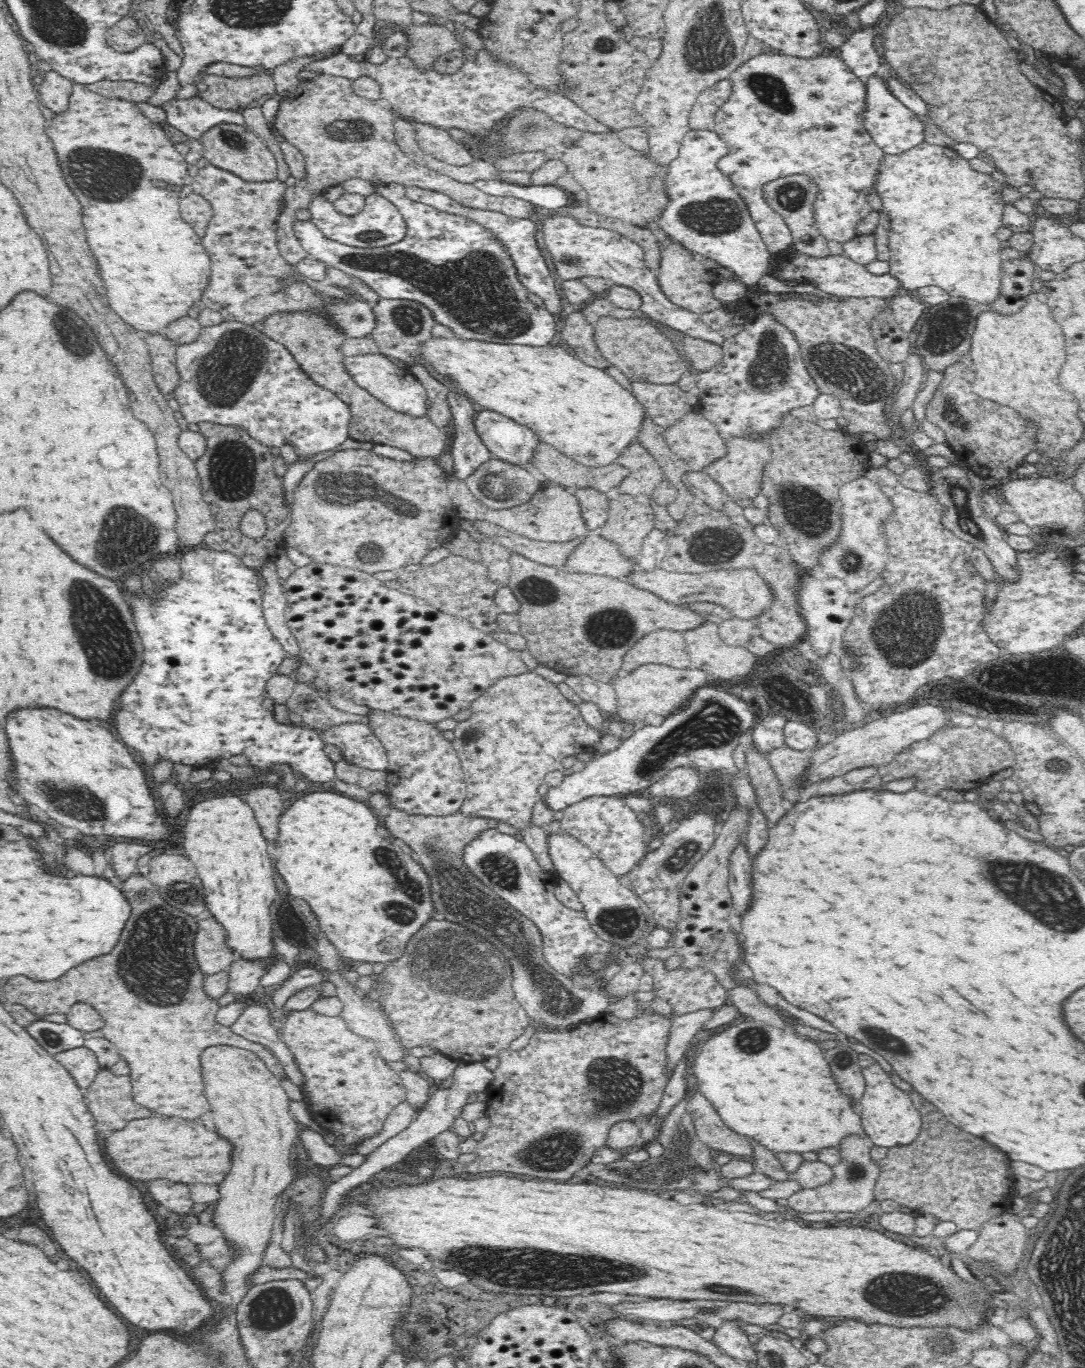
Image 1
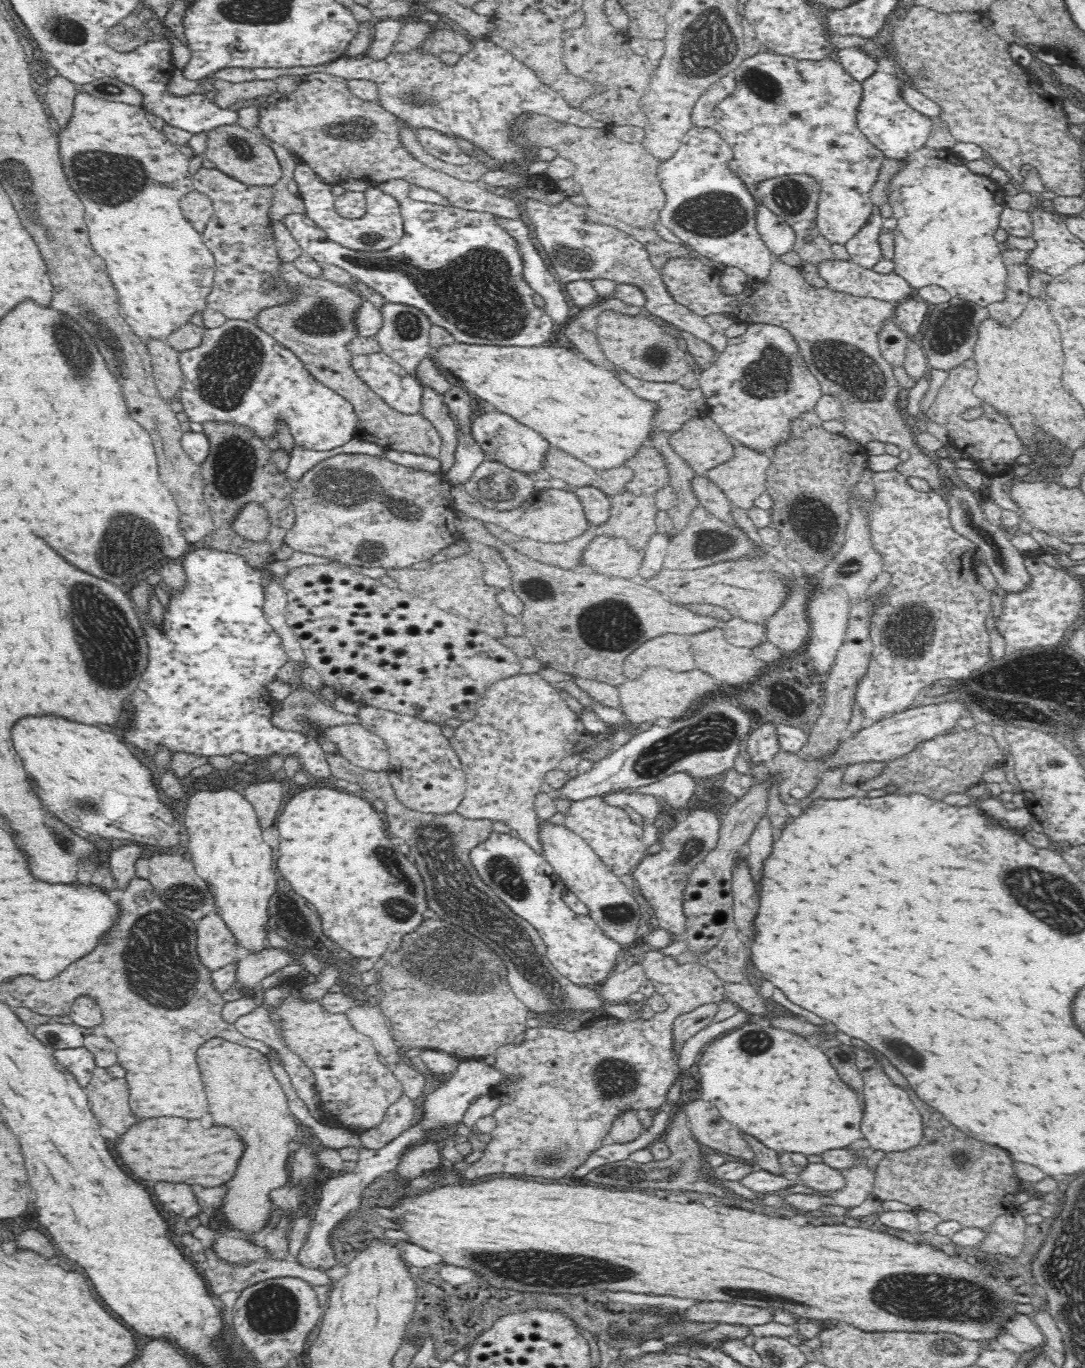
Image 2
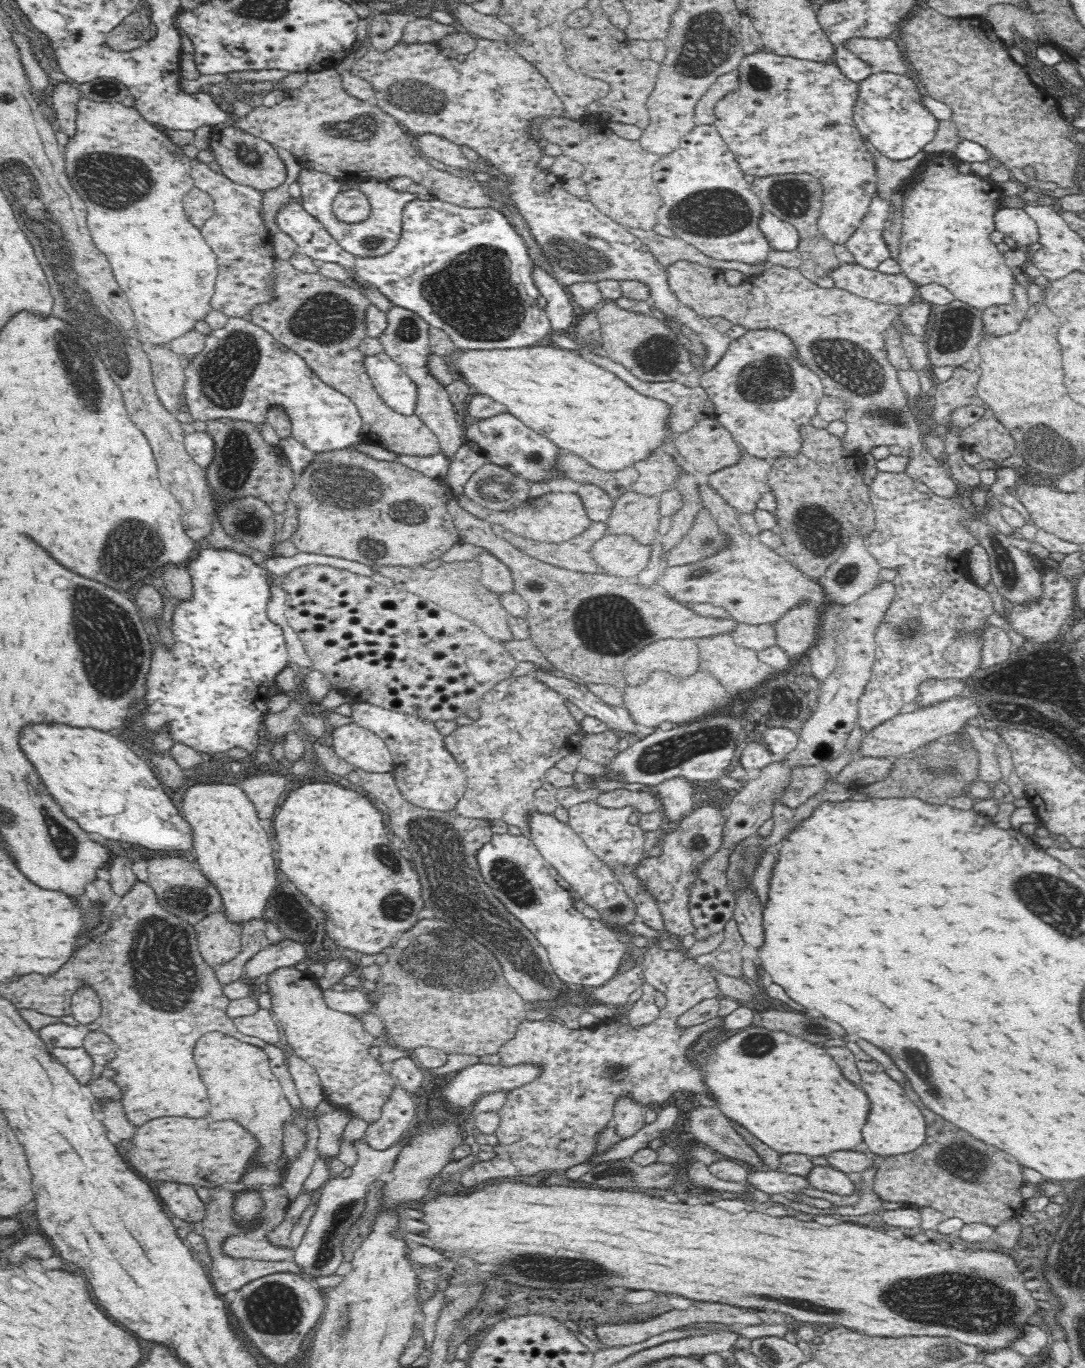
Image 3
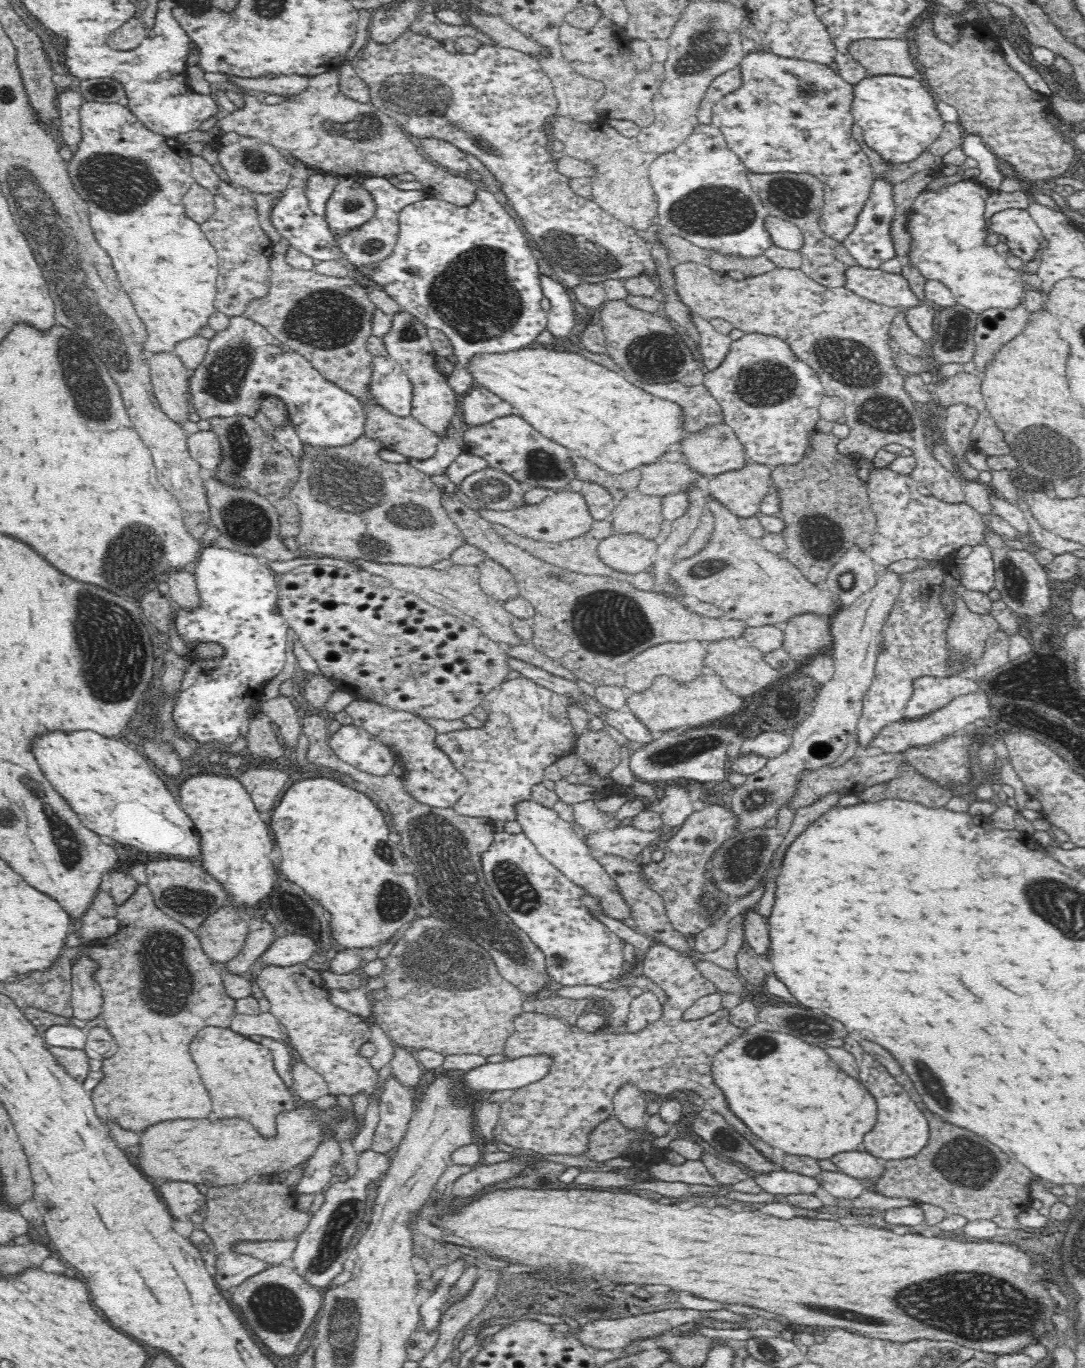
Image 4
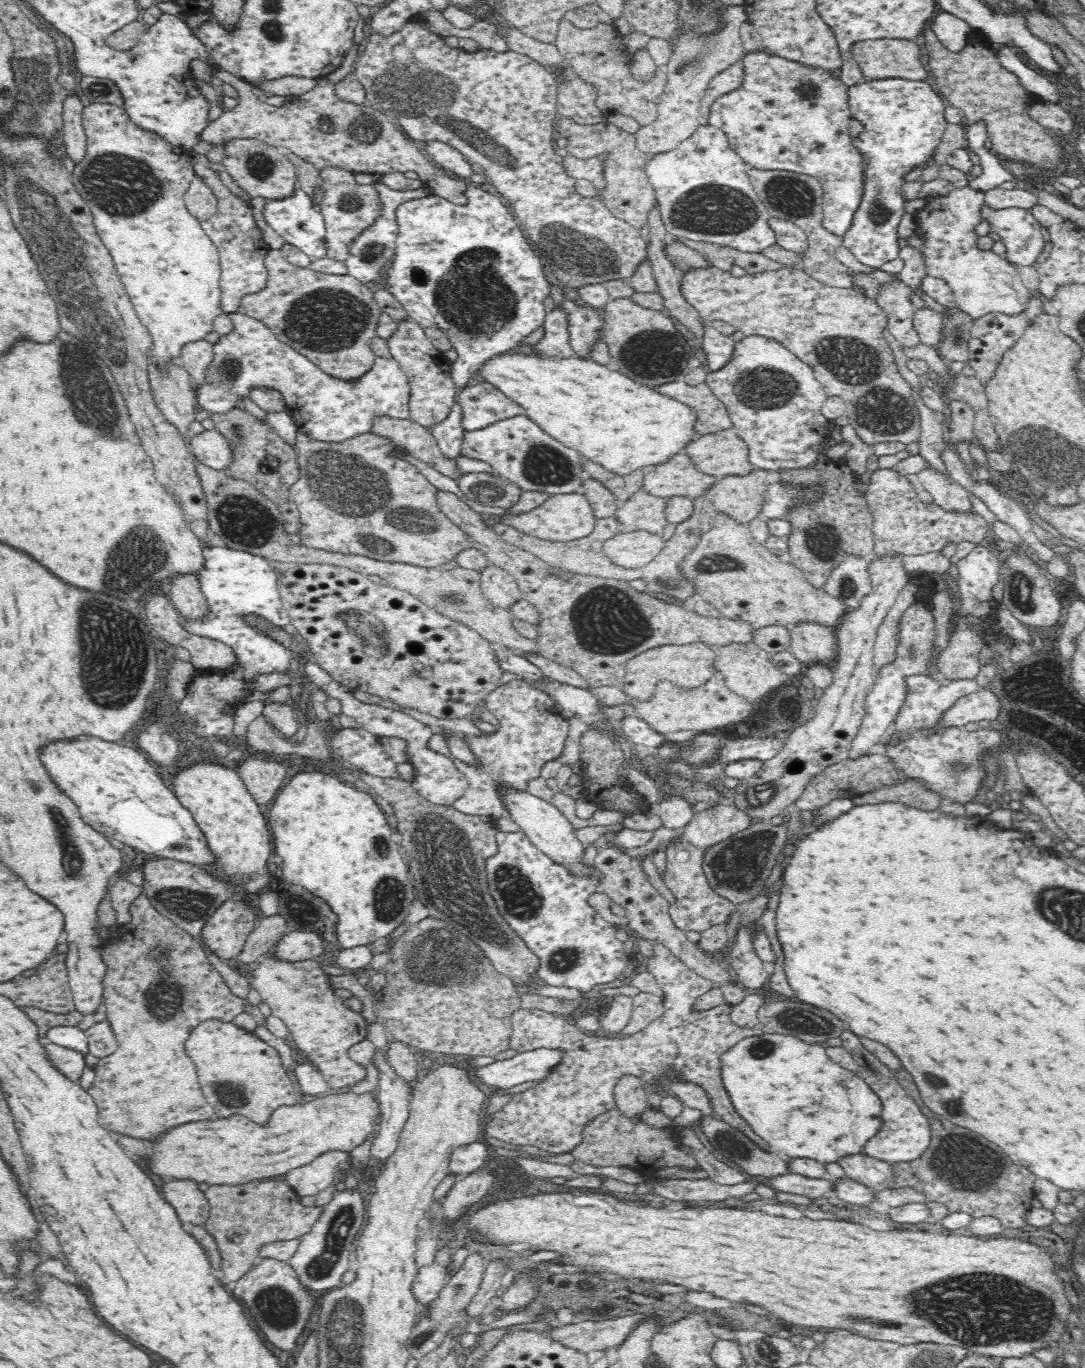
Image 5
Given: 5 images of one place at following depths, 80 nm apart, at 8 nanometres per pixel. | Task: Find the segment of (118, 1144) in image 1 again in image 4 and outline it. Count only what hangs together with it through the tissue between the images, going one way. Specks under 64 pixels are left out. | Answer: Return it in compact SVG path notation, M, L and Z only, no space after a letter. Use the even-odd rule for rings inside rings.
M334 1105L328 1112L316 1114L312 1108L296 1108L292 1112L280 1114L276 1118L276 1136L272 1140L262 1138L252 1124L242 1118L226 1120L166 1120L162 1124L152 1124L146 1132L140 1132L140 1154L138 1166L154 1178L182 1180L206 1186L230 1186L240 1184L246 1178L256 1179L262 1174L286 1172L312 1156L322 1140L322 1128L334 1127L335 1138L344 1140L354 1132L354 1113L343 1112ZM335 1118L342 1122L335 1124ZM326 1122L332 1124L326 1124ZM326 1124L326 1126L322 1126ZM322 1126L322 1128L320 1128ZM258 1174L258 1176L256 1176Z

